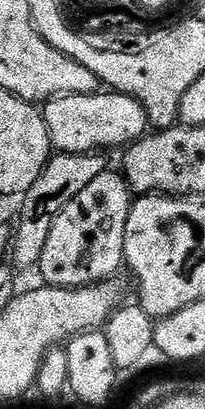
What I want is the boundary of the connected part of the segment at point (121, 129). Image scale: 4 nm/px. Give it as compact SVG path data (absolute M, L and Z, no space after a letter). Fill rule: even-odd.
M62 94L59 98L42 103L41 113L45 128L49 128L51 149L60 154L94 154L112 152L115 149L118 151L144 137L149 130L145 108L134 94Z

